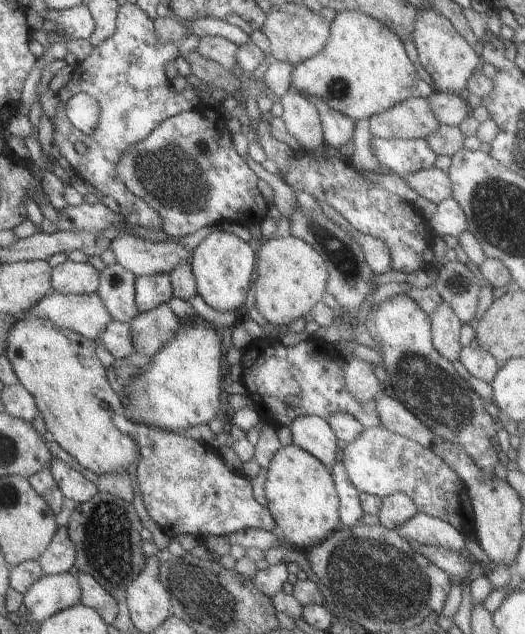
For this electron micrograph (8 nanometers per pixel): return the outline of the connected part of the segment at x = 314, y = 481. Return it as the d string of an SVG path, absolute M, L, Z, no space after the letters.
M293 444L281 446L267 466L264 492L267 509L285 542L295 547L311 547L339 527L338 497L323 463Z

